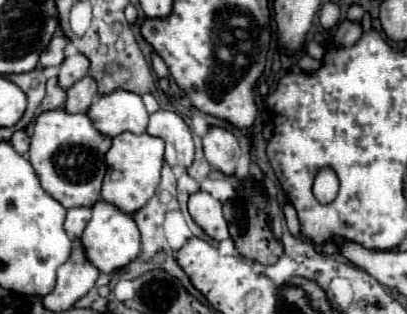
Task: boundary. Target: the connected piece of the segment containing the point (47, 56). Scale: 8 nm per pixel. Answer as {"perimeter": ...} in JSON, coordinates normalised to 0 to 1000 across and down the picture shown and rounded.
{"perimeter":[[[133,111],[123,143],[108,156],[108,169],[98,175],[98,213],[128,213],[128,207],[147,207],[157,194],[157,150],[167,143],[167,118],[157,111]]]}

